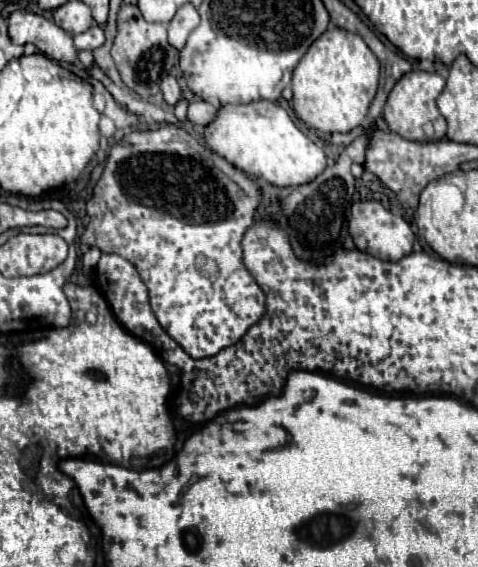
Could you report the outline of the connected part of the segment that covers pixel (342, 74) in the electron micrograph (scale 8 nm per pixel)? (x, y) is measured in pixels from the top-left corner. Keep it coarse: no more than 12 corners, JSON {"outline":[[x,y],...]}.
{"outline":[[327,28],[293,70],[293,110],[319,132],[363,126],[379,62]]}

